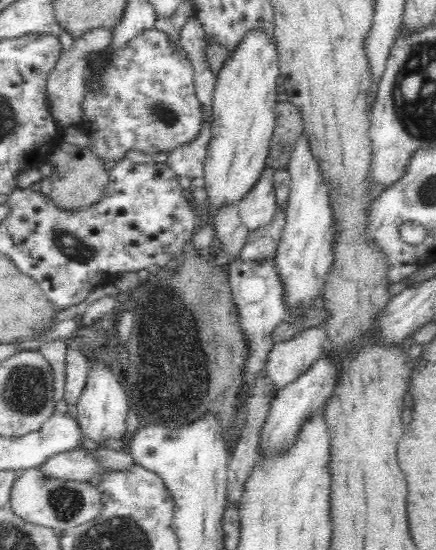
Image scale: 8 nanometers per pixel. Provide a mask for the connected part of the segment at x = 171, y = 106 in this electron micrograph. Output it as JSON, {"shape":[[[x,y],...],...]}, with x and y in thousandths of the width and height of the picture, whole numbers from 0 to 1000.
{"shape":[[[358,51],[330,55],[275,85],[248,85],[243,100],[232,104],[232,115],[202,120],[195,129],[193,176],[183,180],[183,216],[170,229],[181,233],[197,244],[197,249],[206,253],[209,265],[197,269],[225,284],[234,295],[261,293],[261,296],[271,296],[278,289],[289,285],[294,275],[326,275],[326,278],[349,284],[367,276],[388,278],[401,267],[440,256],[440,253],[454,245],[459,227],[463,227],[463,200],[459,198],[459,185],[454,185],[454,178],[450,178],[450,171],[445,171],[443,120],[431,107],[427,107],[427,100],[408,93],[404,82],[390,76],[390,67],[376,58],[358,55]]]}

